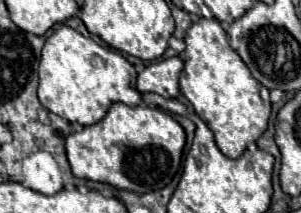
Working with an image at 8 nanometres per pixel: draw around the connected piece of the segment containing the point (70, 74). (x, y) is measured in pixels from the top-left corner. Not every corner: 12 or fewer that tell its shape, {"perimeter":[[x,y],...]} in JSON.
{"perimeter":[[69,26],[39,62],[45,110],[81,126],[141,104],[135,68]]}

